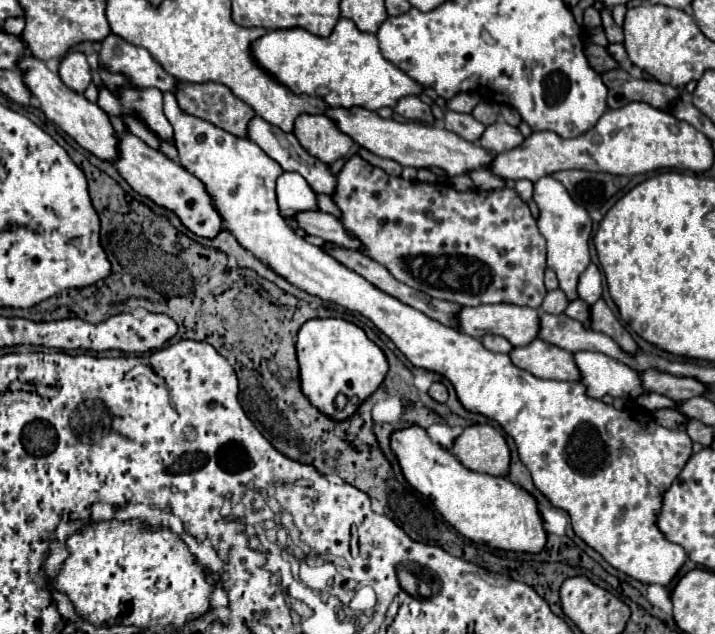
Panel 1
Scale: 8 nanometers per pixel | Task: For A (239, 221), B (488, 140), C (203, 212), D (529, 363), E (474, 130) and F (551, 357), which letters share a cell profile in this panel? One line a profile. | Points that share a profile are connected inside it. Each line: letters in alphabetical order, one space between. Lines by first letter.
A
B
C
D F
E

